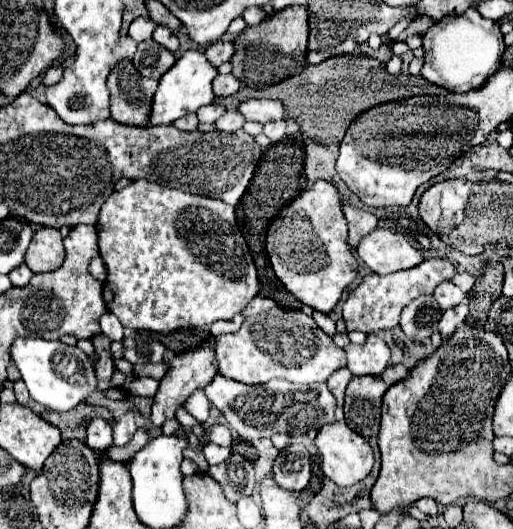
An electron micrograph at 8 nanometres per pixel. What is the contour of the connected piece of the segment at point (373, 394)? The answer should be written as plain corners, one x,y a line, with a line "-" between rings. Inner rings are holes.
389,365
381,375
353,377
345,391
345,421
363,437
377,437
381,419
381,397
397,381
405,379
409,371
403,365

